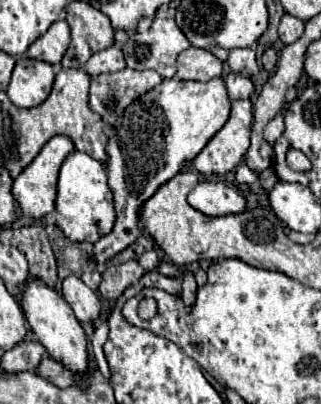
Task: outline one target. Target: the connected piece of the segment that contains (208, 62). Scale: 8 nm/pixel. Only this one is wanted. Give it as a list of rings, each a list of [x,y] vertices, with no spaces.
[[[190,47],[182,51],[176,59],[178,79],[192,79],[192,81],[210,81],[222,75],[222,61],[218,61],[210,51]]]

